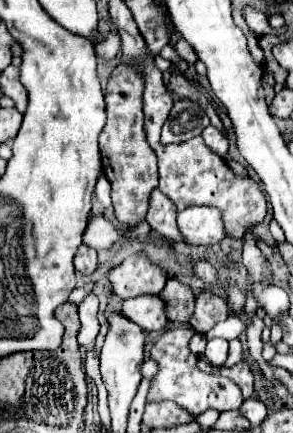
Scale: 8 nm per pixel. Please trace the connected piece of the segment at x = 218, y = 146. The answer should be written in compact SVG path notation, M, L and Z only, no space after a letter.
M209 125L209 127L201 133L201 137L203 137L205 145L207 145L211 151L219 153L221 157L225 157L225 153L227 153L227 137L225 137L219 129L215 129L213 125Z

